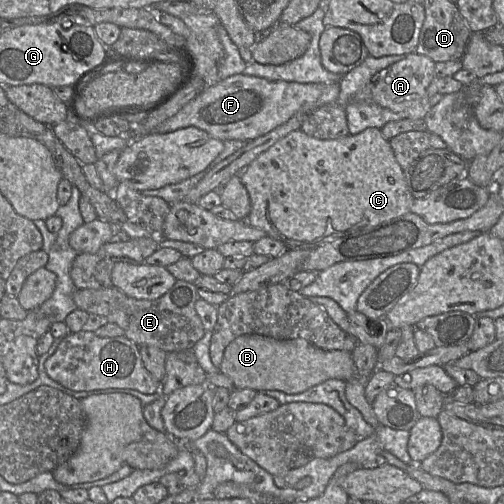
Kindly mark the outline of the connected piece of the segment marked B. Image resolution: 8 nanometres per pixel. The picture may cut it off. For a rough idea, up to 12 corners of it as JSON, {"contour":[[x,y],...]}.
{"contour":[[245,334],[218,369],[234,389],[304,392],[355,376],[349,352]]}

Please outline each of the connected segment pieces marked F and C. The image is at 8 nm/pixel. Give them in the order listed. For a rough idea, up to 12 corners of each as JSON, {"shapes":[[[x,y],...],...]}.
{"shapes":[[[244,73],[155,127],[253,140],[319,108],[324,85]],[[380,129],[292,131],[241,171],[246,218],[313,249],[410,212]]]}

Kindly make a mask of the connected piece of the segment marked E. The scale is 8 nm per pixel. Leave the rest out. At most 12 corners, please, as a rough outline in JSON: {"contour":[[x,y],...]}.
{"contour":[[194,283],[155,300],[114,286],[76,289],[78,309],[105,316],[137,345],[192,350],[205,329]]}

